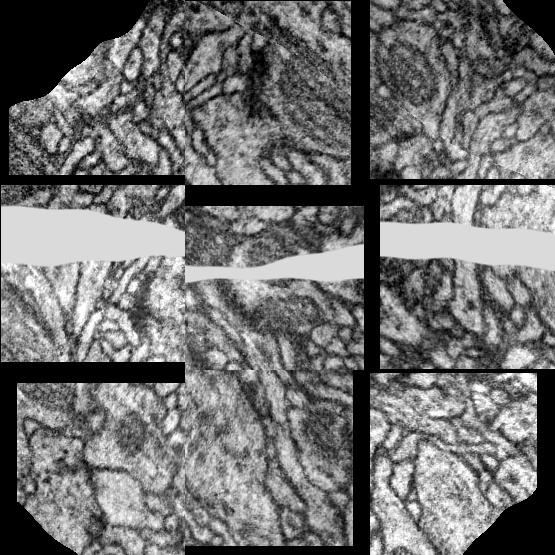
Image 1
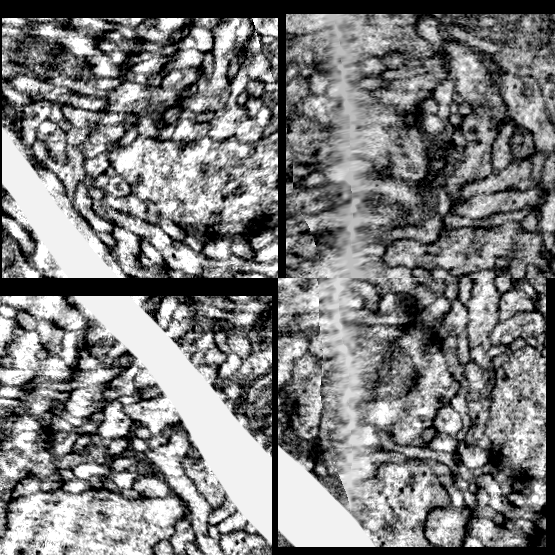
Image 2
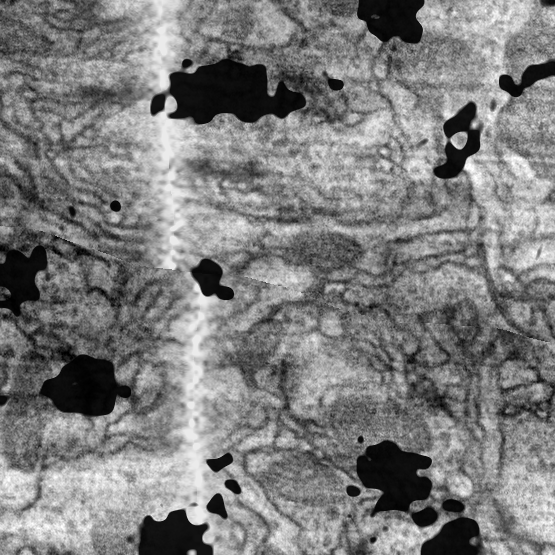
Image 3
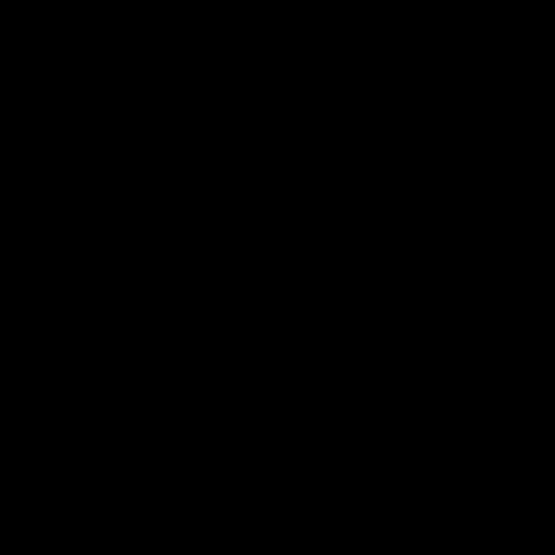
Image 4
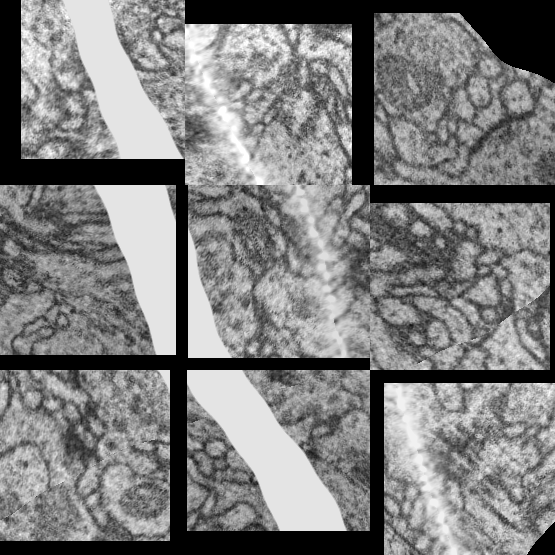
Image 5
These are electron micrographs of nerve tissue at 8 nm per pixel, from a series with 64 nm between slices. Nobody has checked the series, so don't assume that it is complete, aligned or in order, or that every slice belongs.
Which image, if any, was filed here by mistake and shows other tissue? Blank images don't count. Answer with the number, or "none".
none

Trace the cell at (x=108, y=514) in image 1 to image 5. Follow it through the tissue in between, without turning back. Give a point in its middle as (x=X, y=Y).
(x=144, y=502)

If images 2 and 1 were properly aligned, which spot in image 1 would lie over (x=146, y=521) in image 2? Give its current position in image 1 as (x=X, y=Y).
(x=513, y=220)

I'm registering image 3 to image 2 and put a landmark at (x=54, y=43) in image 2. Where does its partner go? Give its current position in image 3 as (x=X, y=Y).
(x=12, y=19)

